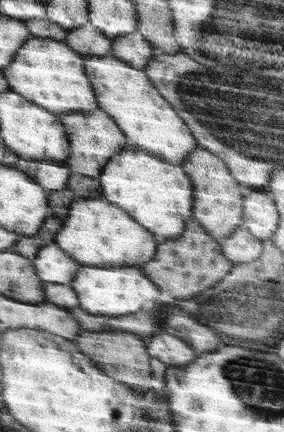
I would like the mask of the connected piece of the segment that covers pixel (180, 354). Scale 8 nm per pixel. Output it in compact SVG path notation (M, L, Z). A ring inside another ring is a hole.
M170 332L155 334L149 339L148 346L152 358L158 358L169 366L188 365L198 356L188 342Z

